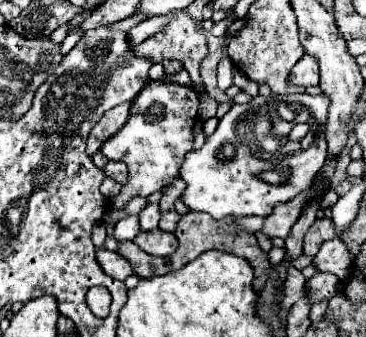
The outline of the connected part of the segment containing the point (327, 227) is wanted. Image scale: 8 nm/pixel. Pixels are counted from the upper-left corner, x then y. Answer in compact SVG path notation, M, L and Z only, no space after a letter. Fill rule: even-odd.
M316 218L314 224L308 228L308 232L304 236L304 254L314 256L320 250L322 242L326 242L326 240L330 240L334 236L336 234L334 234L332 222L328 218Z

